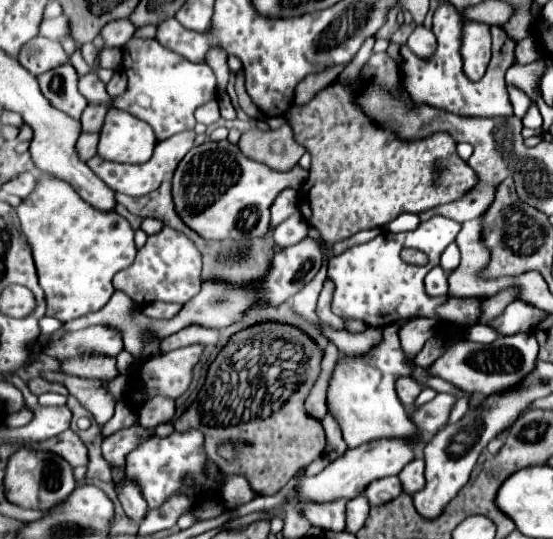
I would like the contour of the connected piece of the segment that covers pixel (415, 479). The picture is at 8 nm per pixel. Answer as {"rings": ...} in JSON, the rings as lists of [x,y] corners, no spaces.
{"rings":[[[417,457],[413,459],[401,473],[399,473],[399,479],[403,483],[403,491],[405,493],[417,493],[419,489],[423,489],[423,481],[425,481],[425,475],[423,475],[423,459]]]}

